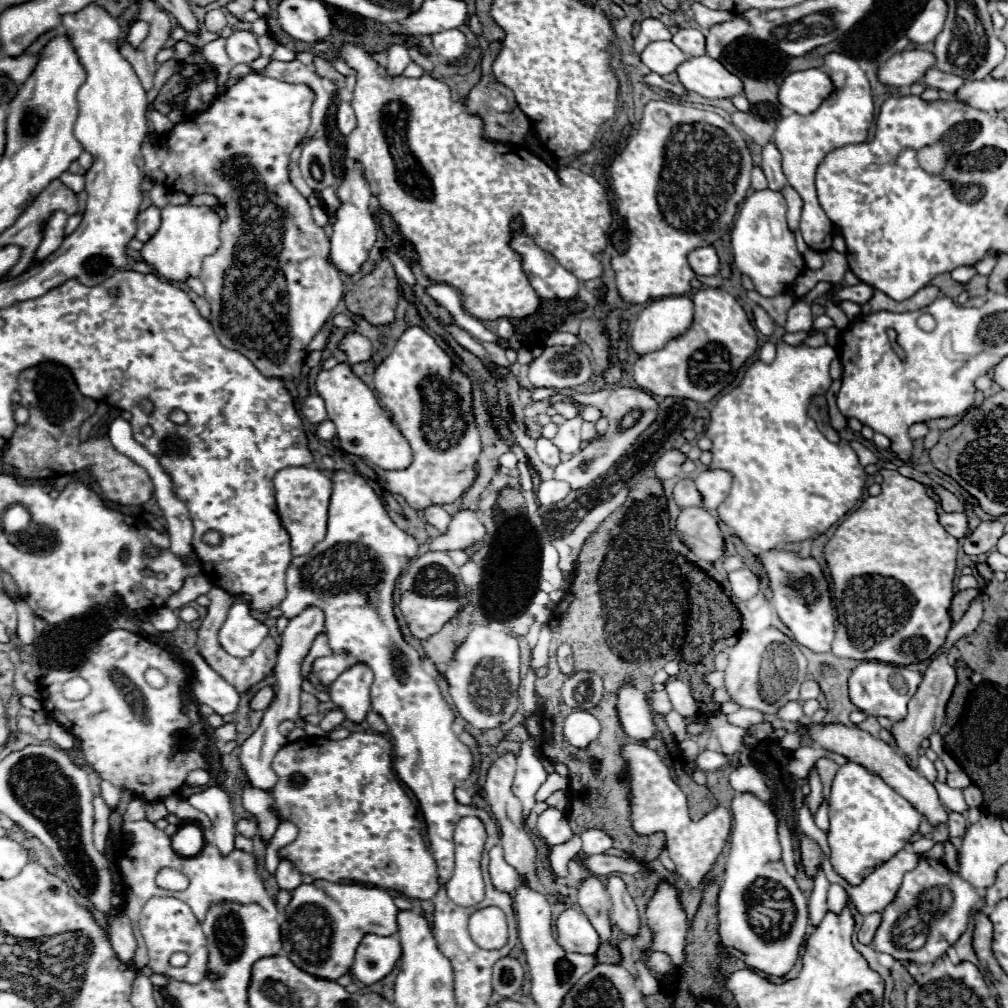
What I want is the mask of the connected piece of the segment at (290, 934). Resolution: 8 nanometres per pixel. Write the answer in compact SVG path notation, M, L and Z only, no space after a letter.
M314 880L312 884L300 884L296 892L292 892L292 900L284 910L284 922L280 926L282 930L282 954L286 954L296 966L316 978L322 980L338 980L340 976L350 972L354 952L364 938L364 934L380 934L380 936L392 936L398 930L396 924L398 908L390 896L388 890L376 888L376 886L364 886L364 884L338 884L328 880Z

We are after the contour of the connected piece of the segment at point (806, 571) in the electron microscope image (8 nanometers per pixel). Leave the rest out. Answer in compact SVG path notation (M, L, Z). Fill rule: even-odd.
M770 550L764 554L758 554L758 560L764 564L772 590L774 590L774 606L778 610L780 620L792 630L792 636L802 646L810 648L812 652L830 652L832 640L834 640L834 610L830 600L828 582L824 580L824 574L814 558L798 558L792 552L784 550ZM802 586L810 586L810 592L800 592Z

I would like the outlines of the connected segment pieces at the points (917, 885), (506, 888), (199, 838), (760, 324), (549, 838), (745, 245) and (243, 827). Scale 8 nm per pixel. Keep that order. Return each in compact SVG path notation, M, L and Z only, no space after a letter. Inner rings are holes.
M932 858L920 860L920 864L904 876L894 902L882 910L882 924L874 936L874 948L892 954L900 962L936 962L944 950L962 936L976 904L978 894L974 888L950 872L944 862Z
M494 846L490 850L490 878L492 884L502 892L510 892L518 884L518 872L510 864L506 864L500 846Z
M196 822L184 824L178 828L178 832L172 836L172 848L180 856L196 856L204 846L202 828Z
M754 306L754 326L758 328L758 332L762 332L766 336L772 336L772 332L774 332L772 318L760 306Z
M546 808L540 816L538 816L538 824L536 830L540 834L540 838L548 844L548 846L556 846L566 842L572 836L572 830L568 826L568 820L564 818L564 814L556 808Z
M756 190L740 206L732 228L732 250L736 268L748 276L762 296L778 296L804 272L804 256L796 248L796 234L786 224L788 204L782 192Z
M242 818L236 822L236 830L242 834L242 836L248 836L248 838L254 838L256 832L258 832L258 824L254 818Z

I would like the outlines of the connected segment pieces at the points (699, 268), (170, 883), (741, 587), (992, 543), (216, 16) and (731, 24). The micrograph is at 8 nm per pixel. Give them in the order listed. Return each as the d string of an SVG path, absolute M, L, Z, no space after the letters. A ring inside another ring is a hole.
M704 246L704 248L696 248L690 256L690 266L698 276L714 276L720 268L720 258L714 246Z
M162 868L156 874L156 884L166 890L184 890L188 886L188 878L180 872L174 872L172 868Z
M748 568L730 572L728 580L730 580L730 596L734 598L750 600L752 596L756 596L756 592L760 592L760 578Z
M1000 518L986 520L964 538L962 548L964 548L966 554L990 552L990 550L996 548L996 542L1002 534L1004 534L1004 522Z
M222 8L210 10L204 18L204 26L212 32L220 32L222 28L226 28L226 24L228 24L228 18L226 18L226 12Z
M734 14L732 20L712 26L708 30L708 34L706 34L706 50L708 50L708 56L720 58L720 52L732 40L736 40L740 36L746 36L748 32L750 32L750 24L748 24L748 20L744 20L742 14Z

